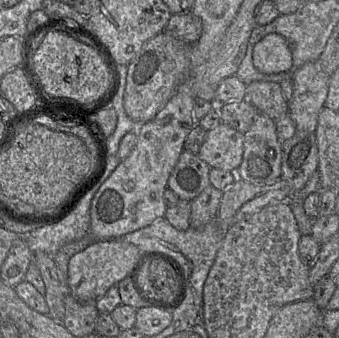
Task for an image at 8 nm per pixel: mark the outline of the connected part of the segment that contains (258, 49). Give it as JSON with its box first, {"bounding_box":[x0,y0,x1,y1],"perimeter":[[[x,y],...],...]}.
{"bounding_box":[253,34,293,74],"perimeter":[[[269,34],[253,50],[253,64],[263,74],[293,71],[293,55],[287,39],[280,34]]]}

